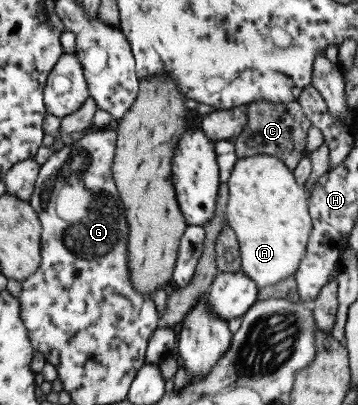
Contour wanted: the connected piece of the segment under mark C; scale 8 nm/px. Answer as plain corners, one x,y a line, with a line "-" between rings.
259,100
246,105
246,125
243,132
233,139
236,157
247,158
253,155
271,155
277,157
285,166
293,172
299,165
300,160
307,154
306,139
308,131
312,127
312,121
305,116
305,112
298,100
289,102
272,102

